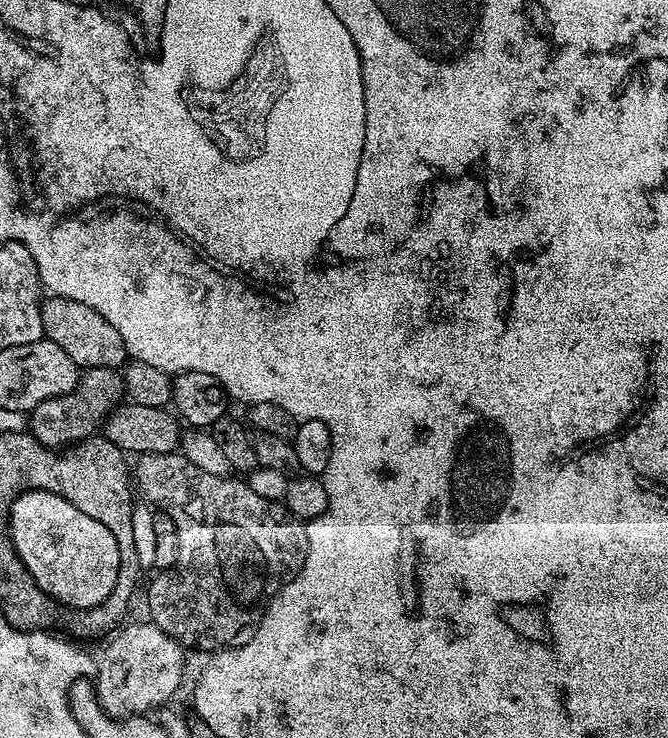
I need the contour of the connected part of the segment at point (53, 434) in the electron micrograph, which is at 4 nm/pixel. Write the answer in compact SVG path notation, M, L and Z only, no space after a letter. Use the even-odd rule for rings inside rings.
M92 367L81 375L80 380L70 390L58 398L38 402L30 413L30 431L34 439L47 448L63 450L75 446L82 440L97 435L98 429L107 420L108 415L125 399L124 378L117 369Z

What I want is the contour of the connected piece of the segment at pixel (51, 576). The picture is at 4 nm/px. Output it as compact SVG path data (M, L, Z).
M24 492L16 497L8 512L8 537L36 585L57 604L69 610L93 608L110 598L110 590L114 590L114 582L118 582L118 542L114 542L114 534L110 534L98 518L82 514L82 510L70 506L66 498L58 498L58 494L49 492Z

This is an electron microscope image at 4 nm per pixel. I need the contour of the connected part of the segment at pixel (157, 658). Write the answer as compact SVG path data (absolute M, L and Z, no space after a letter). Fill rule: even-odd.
M151 622L127 624L107 641L109 644L104 648L104 657L101 660L99 657L98 671L94 676L96 696L102 710L116 720L123 720L125 716L142 716L151 713L151 708L159 710L165 707L184 680L186 649L179 640Z

